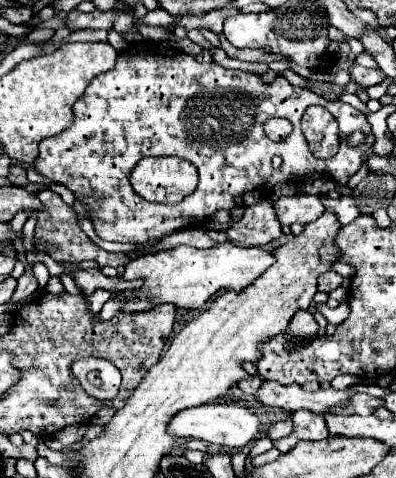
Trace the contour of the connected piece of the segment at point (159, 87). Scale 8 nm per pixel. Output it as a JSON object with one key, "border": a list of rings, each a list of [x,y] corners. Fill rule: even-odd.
{"border":[[[136,43],[118,55],[114,69],[108,75],[98,75],[86,89],[86,93],[74,103],[74,121],[56,137],[48,137],[40,143],[40,155],[34,167],[54,183],[66,185],[80,201],[84,201],[92,211],[92,223],[100,239],[118,243],[148,243],[152,239],[162,239],[178,229],[206,225],[210,217],[224,209],[230,211],[236,205],[252,205],[266,197],[276,183],[282,181],[302,181],[302,179],[332,179],[338,185],[346,185],[348,179],[362,167],[366,157],[374,157],[374,133],[364,113],[342,101],[328,101],[310,89],[294,87],[286,77],[278,75],[272,83],[264,83],[260,75],[224,69],[218,63],[198,63],[192,55],[182,53],[166,43]],[[310,105],[320,105],[328,109],[340,127],[340,151],[332,159],[316,159],[300,131],[302,113]],[[272,117],[286,117],[292,121],[294,129],[284,141],[270,141],[262,129],[264,121]],[[352,131],[368,131],[368,145],[350,149],[344,141]],[[176,155],[184,157],[198,169],[198,187],[192,195],[176,205],[156,205],[140,199],[130,185],[132,167],[144,157]],[[272,157],[282,157],[282,167],[272,169]]]}

